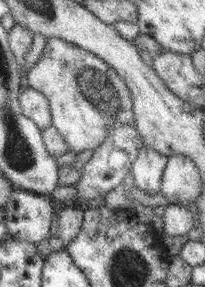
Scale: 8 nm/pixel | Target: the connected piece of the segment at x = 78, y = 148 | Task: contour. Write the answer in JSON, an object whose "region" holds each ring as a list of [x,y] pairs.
{"region":[[[62,38],[46,39],[39,60],[25,72],[25,83],[49,98],[53,125],[63,134],[70,153],[96,151],[112,126],[135,124],[134,97],[118,71],[93,52]]]}

